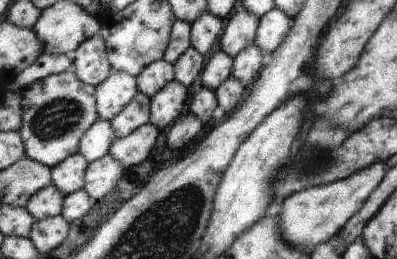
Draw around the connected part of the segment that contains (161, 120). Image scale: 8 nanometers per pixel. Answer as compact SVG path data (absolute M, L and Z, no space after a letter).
M172 80L160 92L152 98L152 115L149 122L162 131L162 128L170 126L174 120L180 120L180 116L186 110L186 98L188 90L182 83Z

